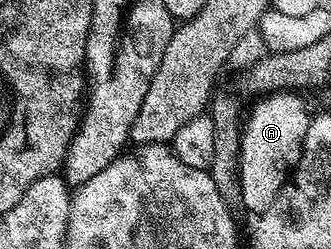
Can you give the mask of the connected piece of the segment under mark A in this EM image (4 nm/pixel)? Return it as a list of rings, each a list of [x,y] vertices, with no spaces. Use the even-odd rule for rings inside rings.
[[[290,89],[263,94],[258,99],[259,103],[251,111],[249,108],[248,114],[245,116],[242,128],[242,151],[238,155],[238,180],[242,186],[241,206],[254,211],[253,213],[260,213],[264,209],[268,209],[268,205],[272,205],[272,201],[276,201],[280,189],[286,186],[302,156],[304,137],[308,133],[312,115],[311,112],[306,112],[306,103],[298,95],[301,94]]]

